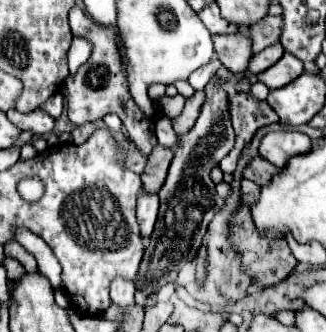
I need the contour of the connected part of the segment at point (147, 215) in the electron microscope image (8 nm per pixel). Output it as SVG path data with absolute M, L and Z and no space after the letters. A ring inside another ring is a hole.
M143 191L137 201L137 221L141 237L149 237L153 233L153 225L157 221L157 209L159 209L159 197Z

